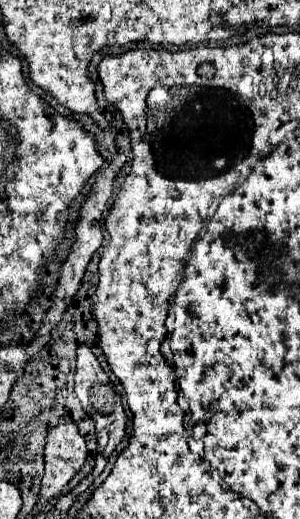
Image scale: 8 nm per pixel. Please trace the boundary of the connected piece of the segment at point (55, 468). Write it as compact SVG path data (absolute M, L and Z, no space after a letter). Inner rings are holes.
M63 423L57 425L49 431L47 435L47 445L45 445L45 473L41 479L41 491L39 497L45 497L45 503L55 497L67 483L69 479L83 467L87 459L87 447L85 447L85 439L79 435L77 425L75 423Z

